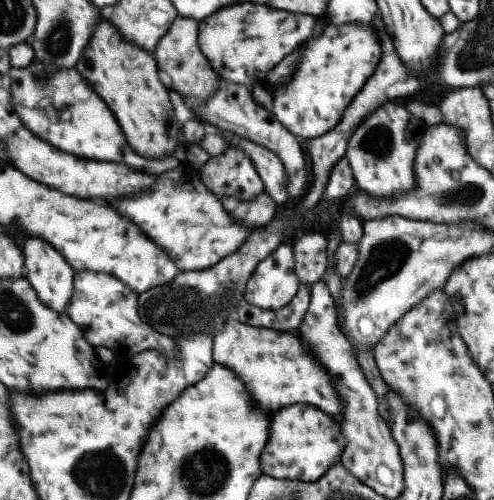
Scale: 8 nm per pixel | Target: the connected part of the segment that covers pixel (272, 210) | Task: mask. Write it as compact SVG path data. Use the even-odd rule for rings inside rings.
M267 192L256 197L256 200L240 200L237 196L223 195L220 200L227 211L247 224L265 224L275 216L279 203Z

